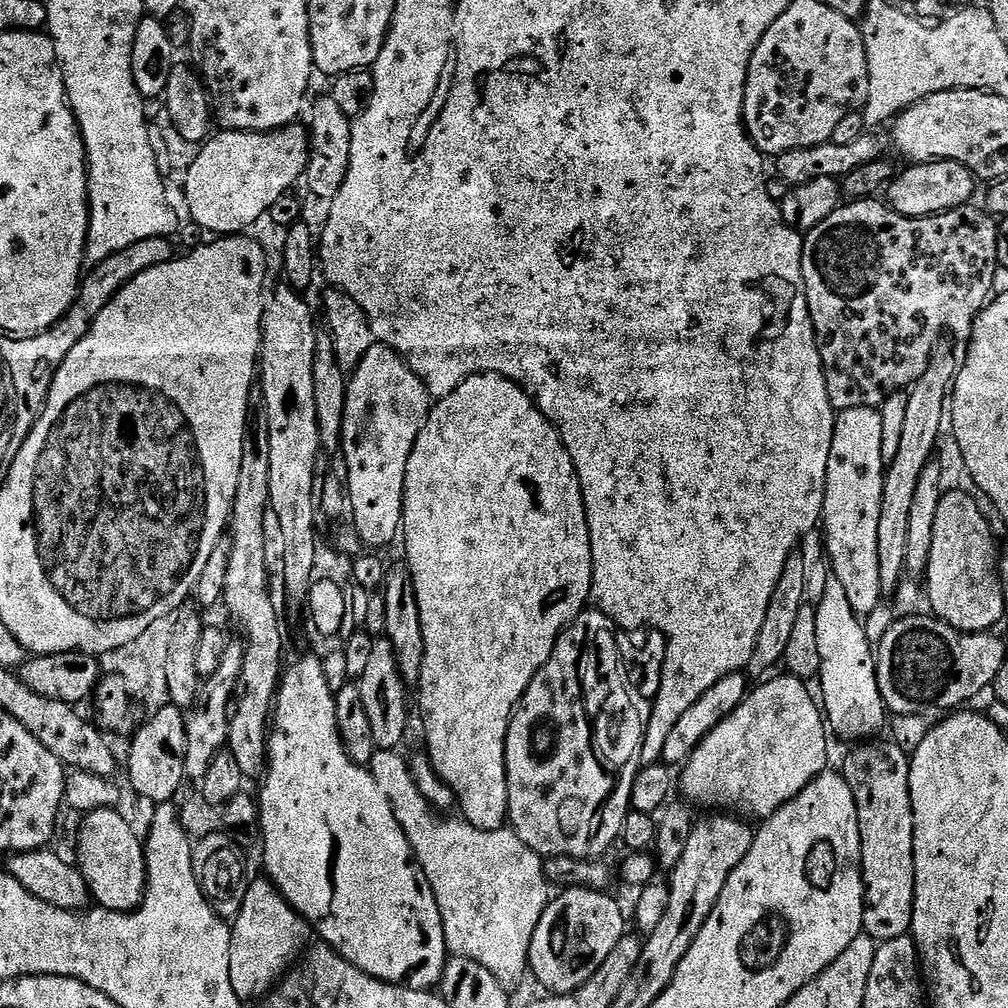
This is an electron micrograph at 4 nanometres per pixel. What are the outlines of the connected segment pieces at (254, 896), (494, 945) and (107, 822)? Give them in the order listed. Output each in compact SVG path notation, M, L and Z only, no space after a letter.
M267 878L253 879L249 883L242 910L231 930L230 986L234 986L234 994L238 994L241 1002L256 1002L269 995L314 940L311 924L292 909L288 899Z
M378 750L374 754L370 771L372 780L390 798L396 817L412 846L416 863L424 869L426 878L438 898L438 906L444 923L448 950L452 956L465 956L490 970L506 986L513 986L529 975L528 955L534 930L548 908L550 881L544 872L545 861L526 842L522 842L515 830L505 826L498 830L478 830L478 826L463 818L451 820L433 808L412 777L412 765L400 757L396 750Z
M116 808L87 813L76 838L78 867L99 907L112 912L131 912L140 907L147 889L146 851L141 835L133 830Z

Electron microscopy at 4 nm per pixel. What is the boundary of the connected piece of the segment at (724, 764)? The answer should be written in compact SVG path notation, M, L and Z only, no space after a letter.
M773 675L751 689L734 710L694 750L694 754L683 765L684 772L678 776L678 788L685 792L693 805L701 804L708 810L719 810L724 814L735 814L740 818L760 816L767 818L775 814L784 804L789 804L807 784L825 771L828 764L828 736L826 717L817 697L808 693L809 685L797 676Z

